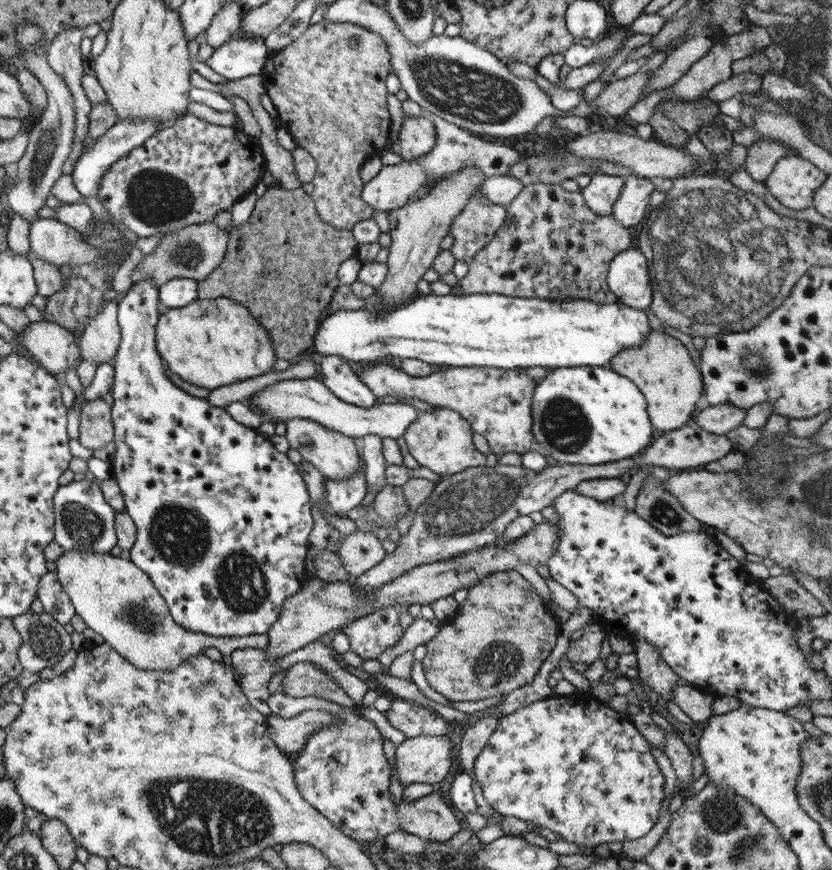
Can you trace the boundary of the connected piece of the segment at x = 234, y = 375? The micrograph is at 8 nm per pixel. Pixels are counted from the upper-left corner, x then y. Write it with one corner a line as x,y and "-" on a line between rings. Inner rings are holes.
228,297
198,298
182,308
162,309
155,333
166,368
209,391
272,371
278,359
272,339
251,313

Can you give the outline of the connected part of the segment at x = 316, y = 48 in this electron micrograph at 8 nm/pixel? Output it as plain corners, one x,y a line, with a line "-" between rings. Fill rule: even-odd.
326,19
309,25
297,40
280,52
263,57
264,68
260,75
283,128
290,132
297,146
308,151
316,161
317,169
311,180
314,189
310,195
315,209
324,222
342,230
352,230
356,222
376,214
361,197
360,169
369,157
380,155
389,141
391,119
386,97
389,95
387,77
392,74
391,58
386,43
377,32
351,22
337,23
-
352,38
356,39
356,46
350,46

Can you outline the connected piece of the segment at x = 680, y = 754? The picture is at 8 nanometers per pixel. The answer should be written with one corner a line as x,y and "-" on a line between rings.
652,714
652,720
667,732
665,734
667,741
664,753
669,758
679,783
681,786
685,786
685,788
690,787
693,784
692,776
694,776
694,772
692,771
692,768
694,768
692,766
694,756
692,756
690,748
676,734
672,734
672,726
662,716

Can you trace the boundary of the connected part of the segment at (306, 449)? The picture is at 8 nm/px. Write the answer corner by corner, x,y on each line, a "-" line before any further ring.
291,419
286,423
285,436
290,448
298,451
304,461
310,462
314,468
320,471
325,480
347,479
362,468
364,458
362,458
360,440
348,437
333,429
325,428
318,422
308,419

